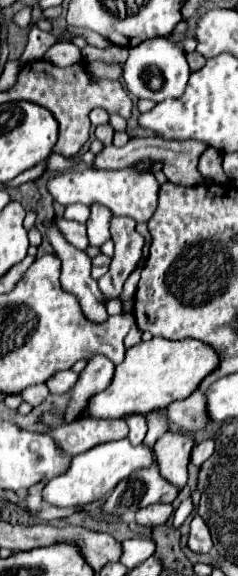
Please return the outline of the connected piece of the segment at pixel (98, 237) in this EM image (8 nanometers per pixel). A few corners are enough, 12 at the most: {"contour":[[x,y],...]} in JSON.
{"contour":[[90,206],[86,222],[90,246],[110,238],[110,210]]}

